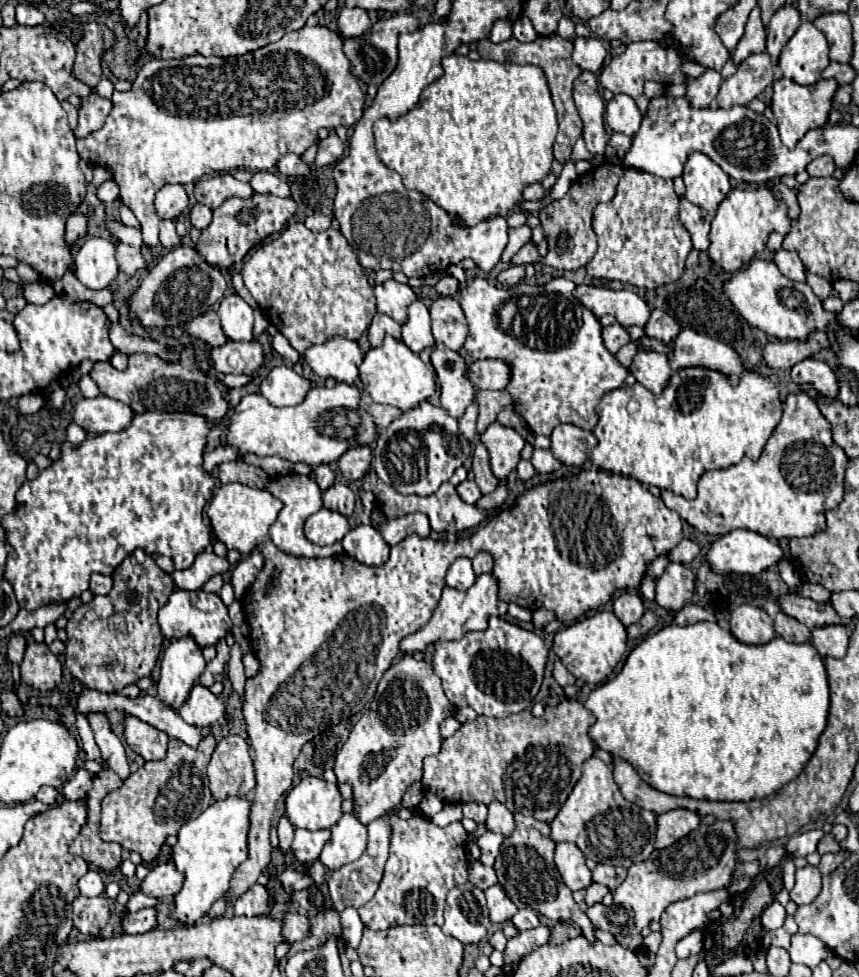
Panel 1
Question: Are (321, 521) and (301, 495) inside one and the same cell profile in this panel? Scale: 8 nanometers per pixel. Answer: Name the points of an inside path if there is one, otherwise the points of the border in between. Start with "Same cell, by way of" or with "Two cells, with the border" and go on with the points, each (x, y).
Two cells, with the border (323, 507), (315, 514), (308, 516), (304, 524), (304, 534), (312, 544), (317, 544), (318, 546), (335, 545), (335, 543), (340, 542)

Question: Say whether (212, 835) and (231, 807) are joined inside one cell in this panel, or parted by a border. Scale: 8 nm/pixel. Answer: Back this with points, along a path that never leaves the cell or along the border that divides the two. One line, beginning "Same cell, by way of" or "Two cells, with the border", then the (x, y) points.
Same cell, by way of (219, 822)

